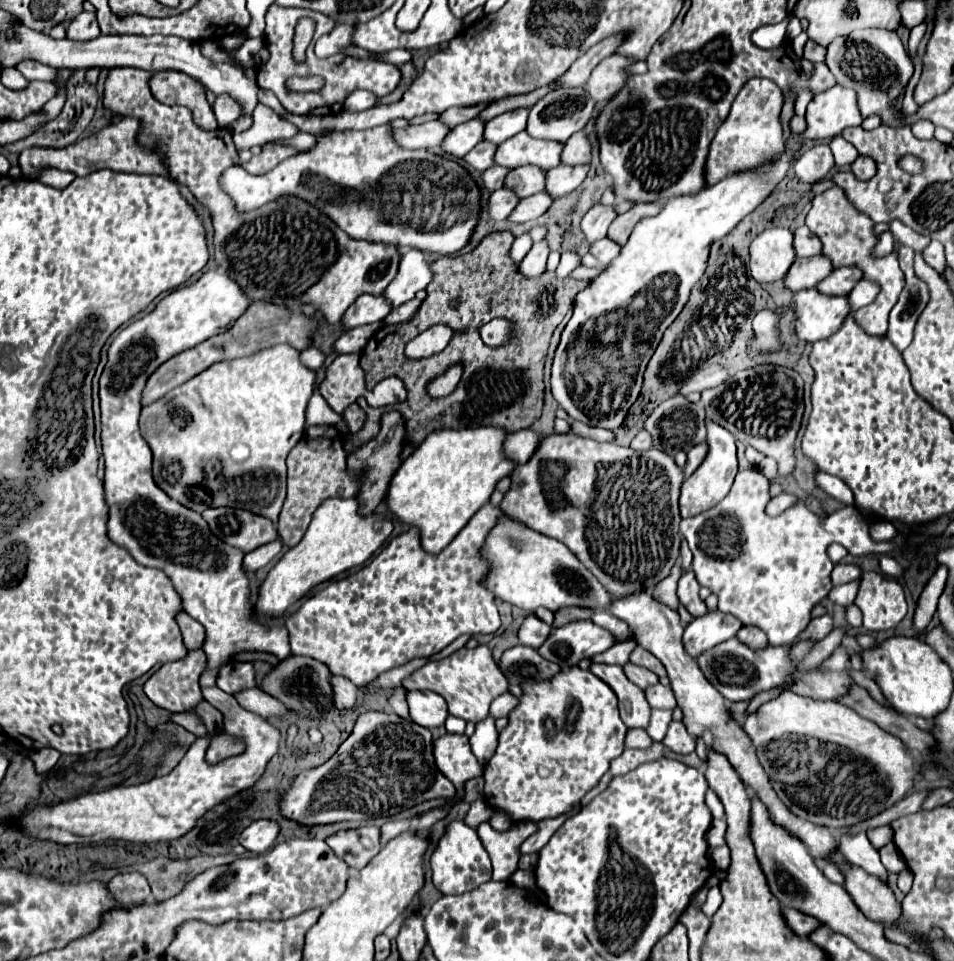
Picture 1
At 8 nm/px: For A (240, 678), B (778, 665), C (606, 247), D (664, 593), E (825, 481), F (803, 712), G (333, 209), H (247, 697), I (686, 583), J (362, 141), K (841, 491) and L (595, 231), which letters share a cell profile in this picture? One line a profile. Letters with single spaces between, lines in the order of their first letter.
A
B
C
D
E K
F
G J
H
I
L

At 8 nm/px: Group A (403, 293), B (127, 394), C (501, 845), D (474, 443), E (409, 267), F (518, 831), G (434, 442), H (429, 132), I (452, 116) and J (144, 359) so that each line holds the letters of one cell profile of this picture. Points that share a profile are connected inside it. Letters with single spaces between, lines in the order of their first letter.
A E
B J
C F
D G
H
I

